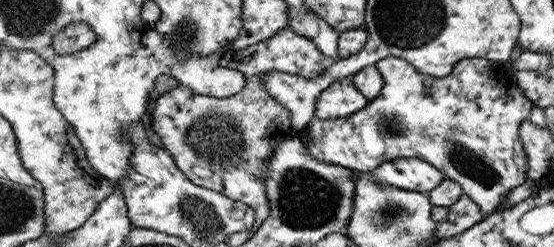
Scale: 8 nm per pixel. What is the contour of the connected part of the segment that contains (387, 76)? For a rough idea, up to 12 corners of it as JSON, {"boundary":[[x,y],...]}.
{"boundary":[[392,56],[378,97],[304,134],[318,161],[400,157],[458,182],[484,217],[528,179],[516,70],[439,78]]}

